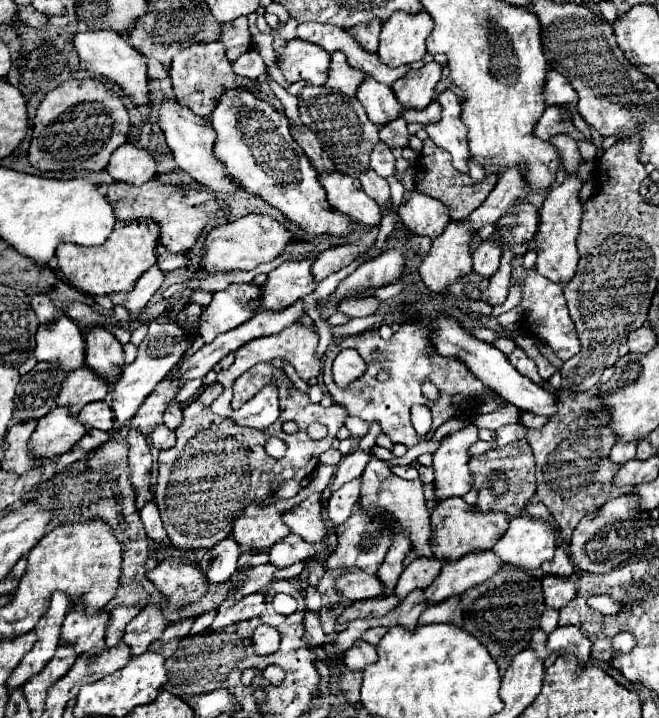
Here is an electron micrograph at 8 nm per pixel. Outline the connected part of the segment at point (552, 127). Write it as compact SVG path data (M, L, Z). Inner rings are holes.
M555 107L545 109L545 113L541 115L541 119L535 127L535 135L539 139L551 139L555 135L569 135L575 141L585 139L585 135L579 133L579 129L573 125L573 121L561 109L555 109Z

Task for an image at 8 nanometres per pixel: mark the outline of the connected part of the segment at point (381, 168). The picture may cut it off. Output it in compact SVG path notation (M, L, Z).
M377 143L373 153L371 153L371 167L377 171L381 177L391 177L395 175L395 157L391 149L385 143Z

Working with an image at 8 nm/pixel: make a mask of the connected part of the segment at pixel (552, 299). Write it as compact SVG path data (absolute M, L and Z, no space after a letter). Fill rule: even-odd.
M521 257L513 259L511 285L521 283L521 307L525 311L525 329L529 329L543 343L547 343L561 361L567 361L569 357L573 357L581 351L581 343L575 333L575 325L569 317L563 291L559 289L557 283L551 283L549 279L539 275L535 269L525 269L521 263L523 263Z

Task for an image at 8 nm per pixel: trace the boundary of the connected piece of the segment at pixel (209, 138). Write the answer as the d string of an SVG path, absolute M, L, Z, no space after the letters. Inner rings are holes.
M169 99L159 105L159 125L165 133L169 149L173 151L177 167L189 173L199 185L207 187L209 191L221 191L221 193L233 193L239 187L229 179L229 175L223 169L223 163L213 155L215 131L211 129L211 125L205 123L205 119L195 117L187 107L181 107L175 99Z

